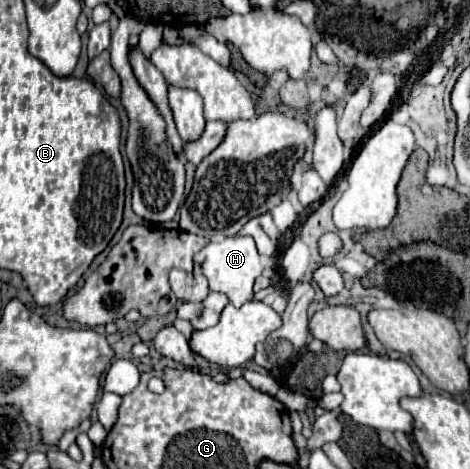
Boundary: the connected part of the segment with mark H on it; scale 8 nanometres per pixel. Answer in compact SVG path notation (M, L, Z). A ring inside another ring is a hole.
M226 237L218 243L208 243L194 257L194 273L206 275L210 281L210 291L228 295L234 307L242 307L246 301L254 299L254 281L262 275L262 263L254 239L250 237Z

